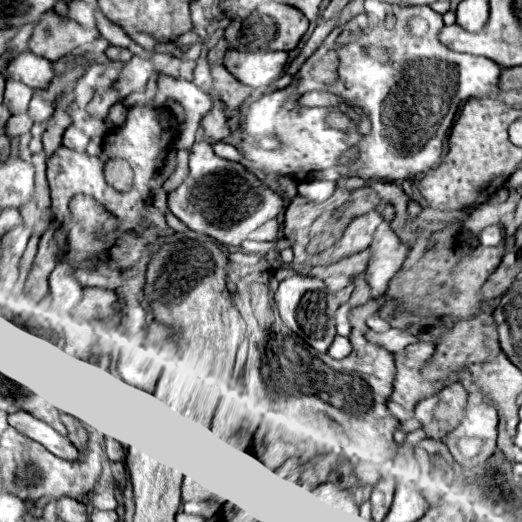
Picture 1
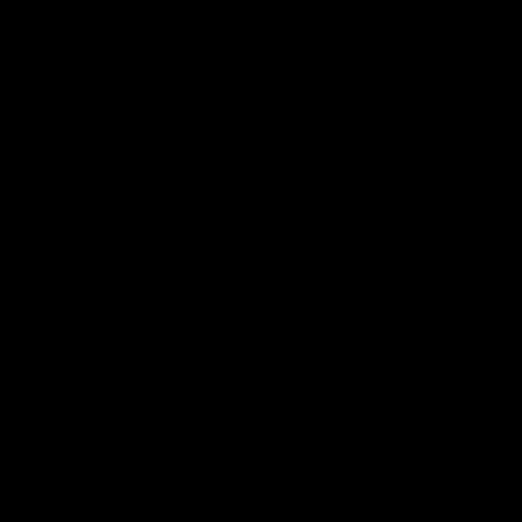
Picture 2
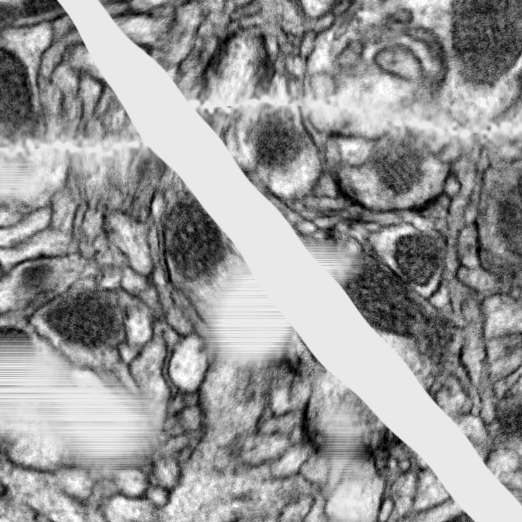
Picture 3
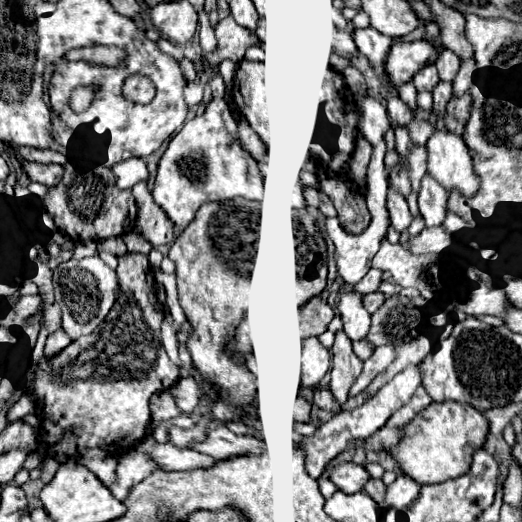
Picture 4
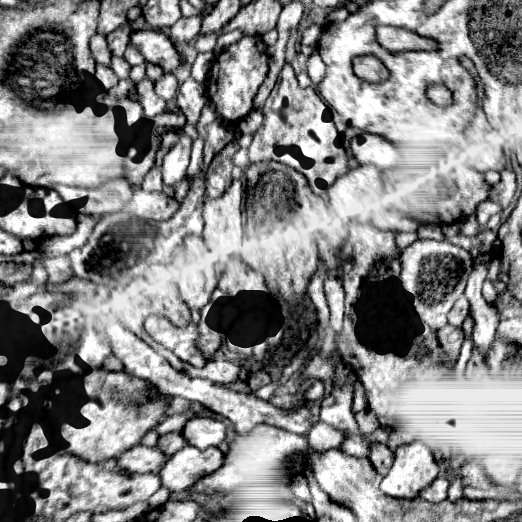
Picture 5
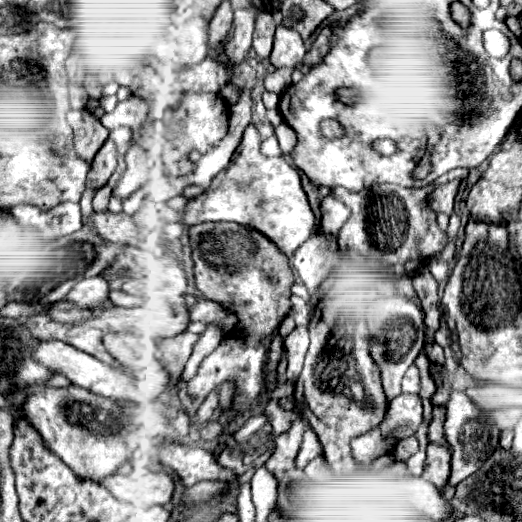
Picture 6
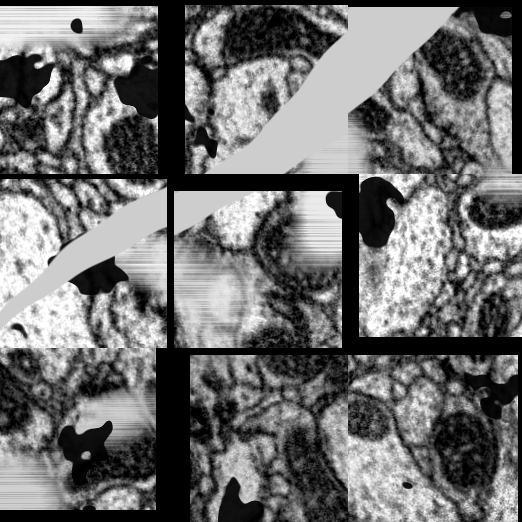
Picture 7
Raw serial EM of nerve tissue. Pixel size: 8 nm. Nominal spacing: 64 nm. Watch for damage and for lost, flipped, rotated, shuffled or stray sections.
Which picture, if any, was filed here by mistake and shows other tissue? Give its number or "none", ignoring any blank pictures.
7

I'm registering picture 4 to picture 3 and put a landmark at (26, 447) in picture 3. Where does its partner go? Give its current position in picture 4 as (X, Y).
(455, 459)

